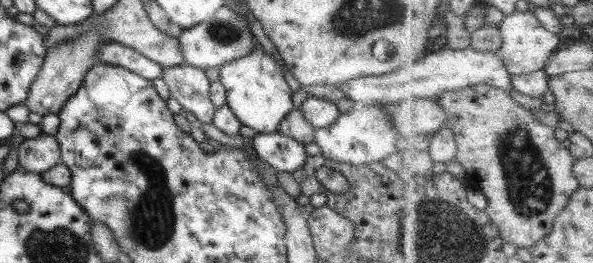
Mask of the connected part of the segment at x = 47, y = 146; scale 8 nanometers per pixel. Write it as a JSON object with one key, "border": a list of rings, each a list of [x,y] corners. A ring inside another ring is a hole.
{"border":[[[40,133],[36,137],[22,139],[17,154],[17,164],[26,171],[41,174],[60,164],[59,147],[52,135]]]}

